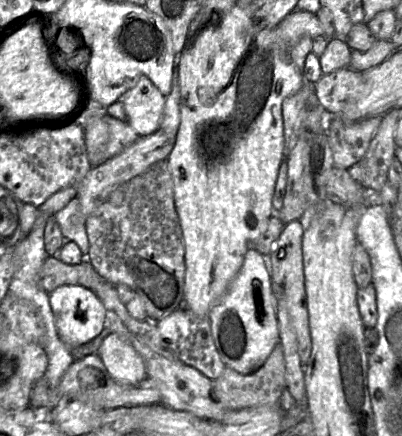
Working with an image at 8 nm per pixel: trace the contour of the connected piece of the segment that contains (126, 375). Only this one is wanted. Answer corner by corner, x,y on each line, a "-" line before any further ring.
109,334
103,340
98,355
109,375
119,383
135,385
148,378
141,355
118,334

